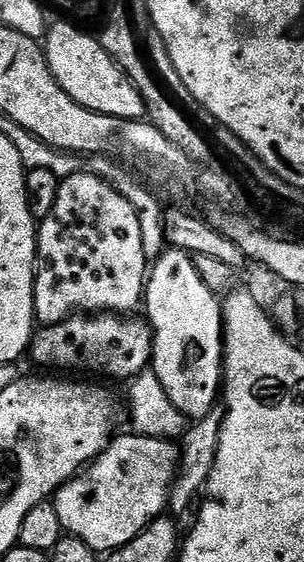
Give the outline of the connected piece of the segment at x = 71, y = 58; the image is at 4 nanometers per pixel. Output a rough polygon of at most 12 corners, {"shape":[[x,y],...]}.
{"shape":[[53,22],[50,73],[78,105],[140,121],[132,78],[95,34]]}

